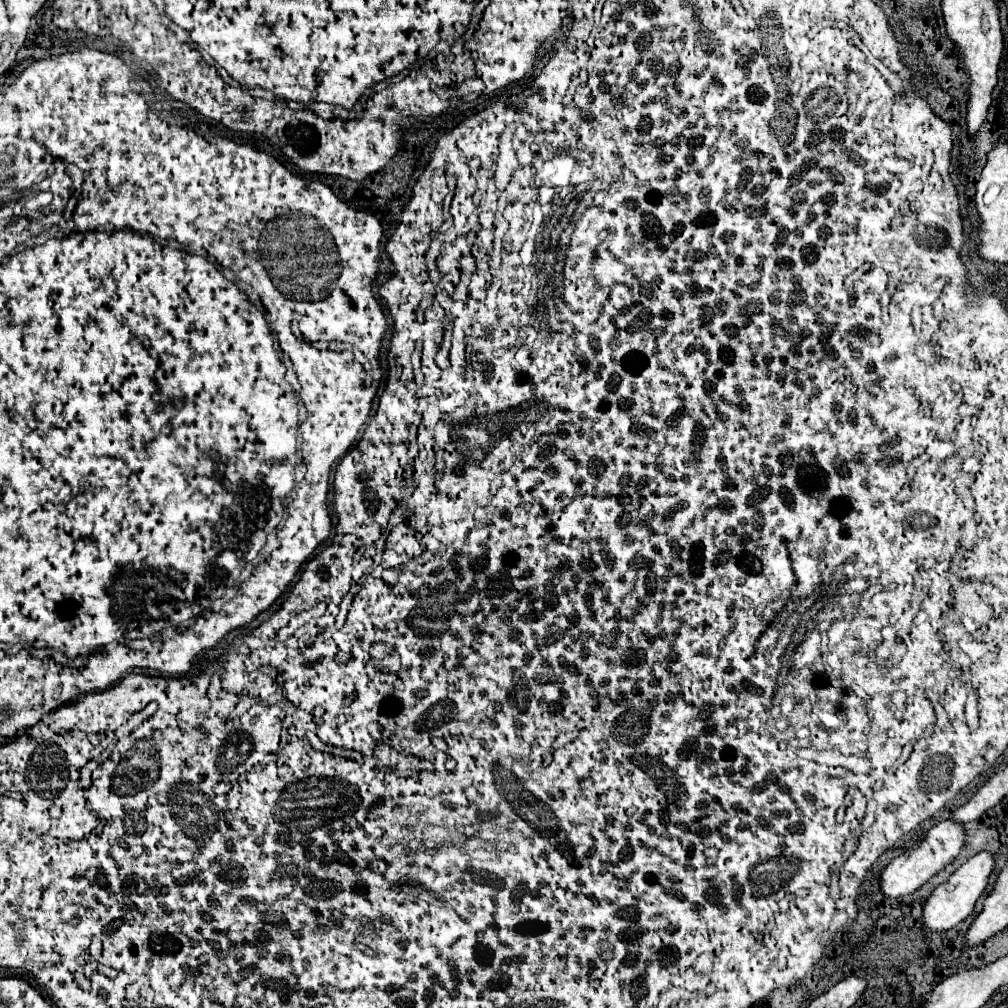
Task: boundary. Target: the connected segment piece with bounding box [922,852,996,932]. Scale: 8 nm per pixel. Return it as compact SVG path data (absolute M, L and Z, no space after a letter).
M978 852L974 858L970 858L966 864L962 864L946 882L942 882L934 894L926 900L924 904L924 914L922 914L922 922L926 928L930 930L938 930L938 932L946 932L950 928L954 928L956 924L960 924L964 918L968 918L976 906L976 900L982 896L984 888L988 886L990 874L996 868L996 858L992 852Z

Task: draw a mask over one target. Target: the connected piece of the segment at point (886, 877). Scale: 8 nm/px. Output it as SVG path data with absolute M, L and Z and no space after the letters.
M944 820L938 822L936 826L932 826L928 830L928 834L924 836L924 840L912 848L908 848L902 856L894 858L886 870L880 876L880 886L882 892L888 898L900 898L906 894L914 894L918 888L922 888L932 876L936 876L938 872L942 872L950 862L954 862L960 854L960 850L966 844L966 830L964 824L956 822L956 820Z

